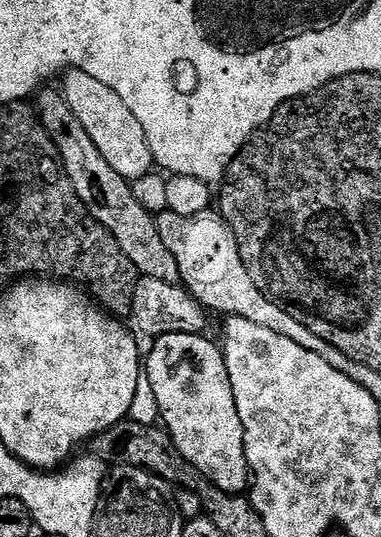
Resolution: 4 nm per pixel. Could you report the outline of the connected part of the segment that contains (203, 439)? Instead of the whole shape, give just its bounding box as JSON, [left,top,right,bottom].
[145,335,251,494]

